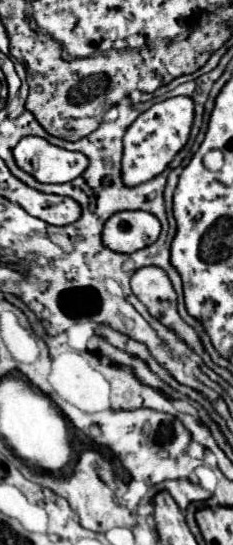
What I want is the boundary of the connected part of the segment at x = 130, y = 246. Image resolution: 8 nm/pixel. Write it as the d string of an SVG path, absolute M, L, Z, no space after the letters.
M120 211L104 225L104 245L118 253L134 253L152 245L160 235L160 221L148 211Z

